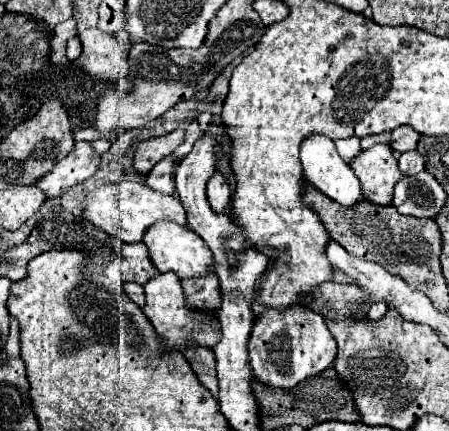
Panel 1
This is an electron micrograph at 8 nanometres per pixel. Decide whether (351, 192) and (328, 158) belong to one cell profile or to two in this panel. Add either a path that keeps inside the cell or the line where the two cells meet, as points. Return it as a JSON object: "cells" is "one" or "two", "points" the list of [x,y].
{"cells":"one","points":[[344,174]]}

